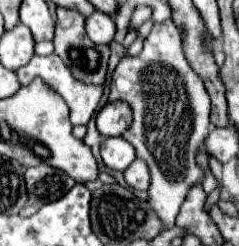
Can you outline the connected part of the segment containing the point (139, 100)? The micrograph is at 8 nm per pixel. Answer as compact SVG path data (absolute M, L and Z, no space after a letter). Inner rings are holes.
M173 20L153 26L137 58L123 56L113 72L109 100L127 102L133 110L133 124L123 138L133 144L137 158L145 160L149 166L151 186L147 190L147 202L161 220L163 230L169 230L175 224L175 216L179 214L189 188L199 184L205 176L205 170L197 164L195 156L203 148L211 126L209 94L203 80L185 60L181 30Z

